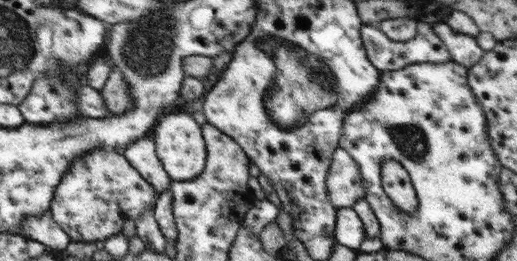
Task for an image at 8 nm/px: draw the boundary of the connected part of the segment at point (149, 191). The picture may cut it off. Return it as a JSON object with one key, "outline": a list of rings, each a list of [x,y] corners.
{"outline":[[[98,146],[82,154],[82,158],[70,166],[69,173],[62,178],[62,185],[58,186],[52,213],[74,240],[106,242],[106,239],[120,233],[126,219],[136,222],[146,211],[153,210],[157,195],[153,184],[120,150]]]}

